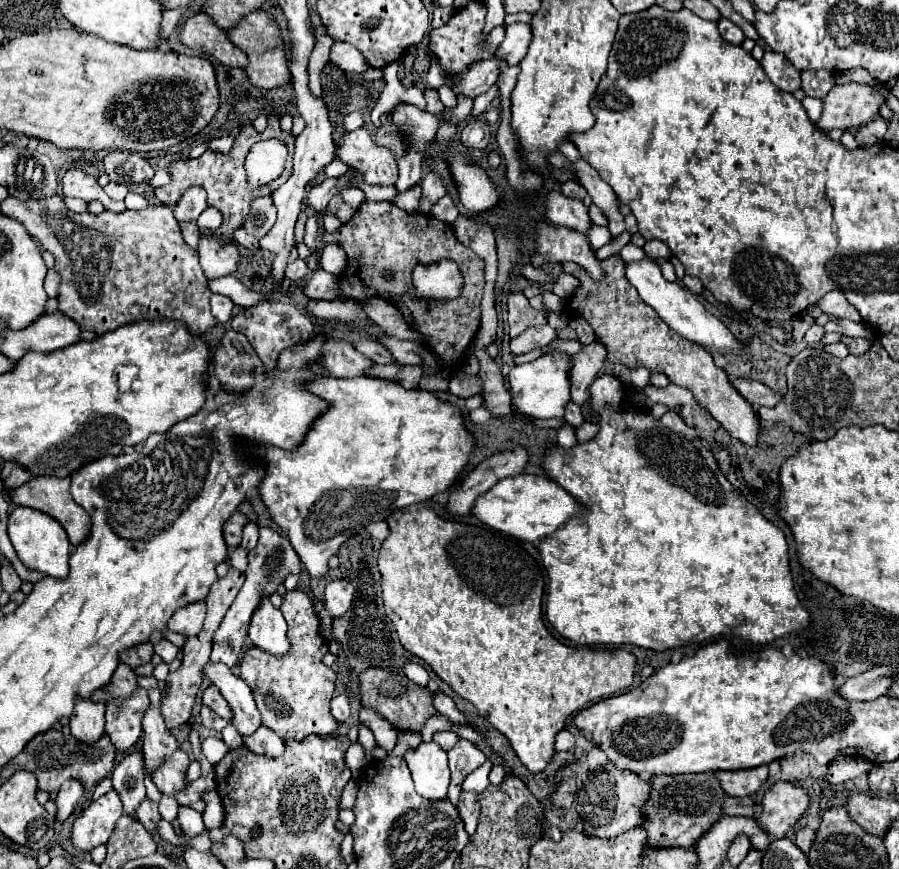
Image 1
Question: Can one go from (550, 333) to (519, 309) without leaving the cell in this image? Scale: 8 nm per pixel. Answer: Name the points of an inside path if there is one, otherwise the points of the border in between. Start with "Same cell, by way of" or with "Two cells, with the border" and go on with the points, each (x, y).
Two cells, with the border (511, 338), (519, 336), (520, 334), (522, 334), (522, 332), (524, 332), (524, 330), (527, 330), (532, 326), (536, 327), (547, 323)

